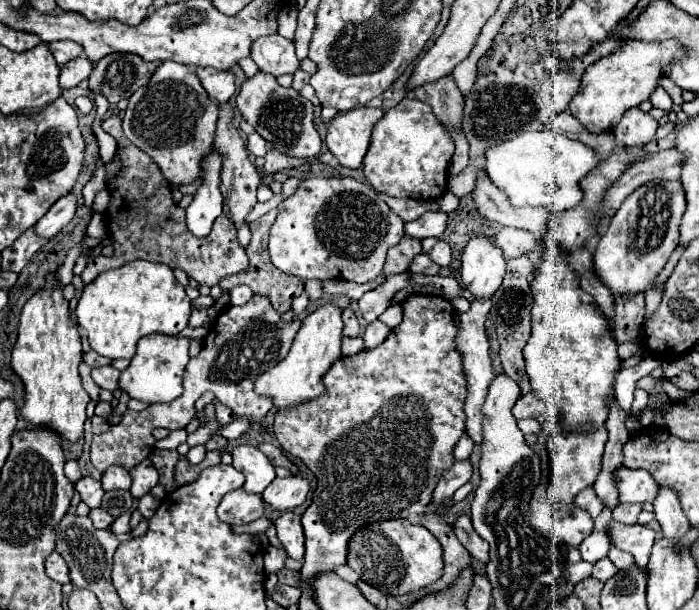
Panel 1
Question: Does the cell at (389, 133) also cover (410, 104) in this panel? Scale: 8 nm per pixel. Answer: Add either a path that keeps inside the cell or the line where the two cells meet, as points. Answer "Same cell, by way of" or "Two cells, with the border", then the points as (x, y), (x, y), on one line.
Same cell, by way of (415, 113)

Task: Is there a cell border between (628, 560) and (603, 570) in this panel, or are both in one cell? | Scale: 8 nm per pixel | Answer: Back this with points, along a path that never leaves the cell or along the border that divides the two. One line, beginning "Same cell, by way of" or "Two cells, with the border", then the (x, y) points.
Two cells, with the border (607, 557), (619, 569), (619, 571)

